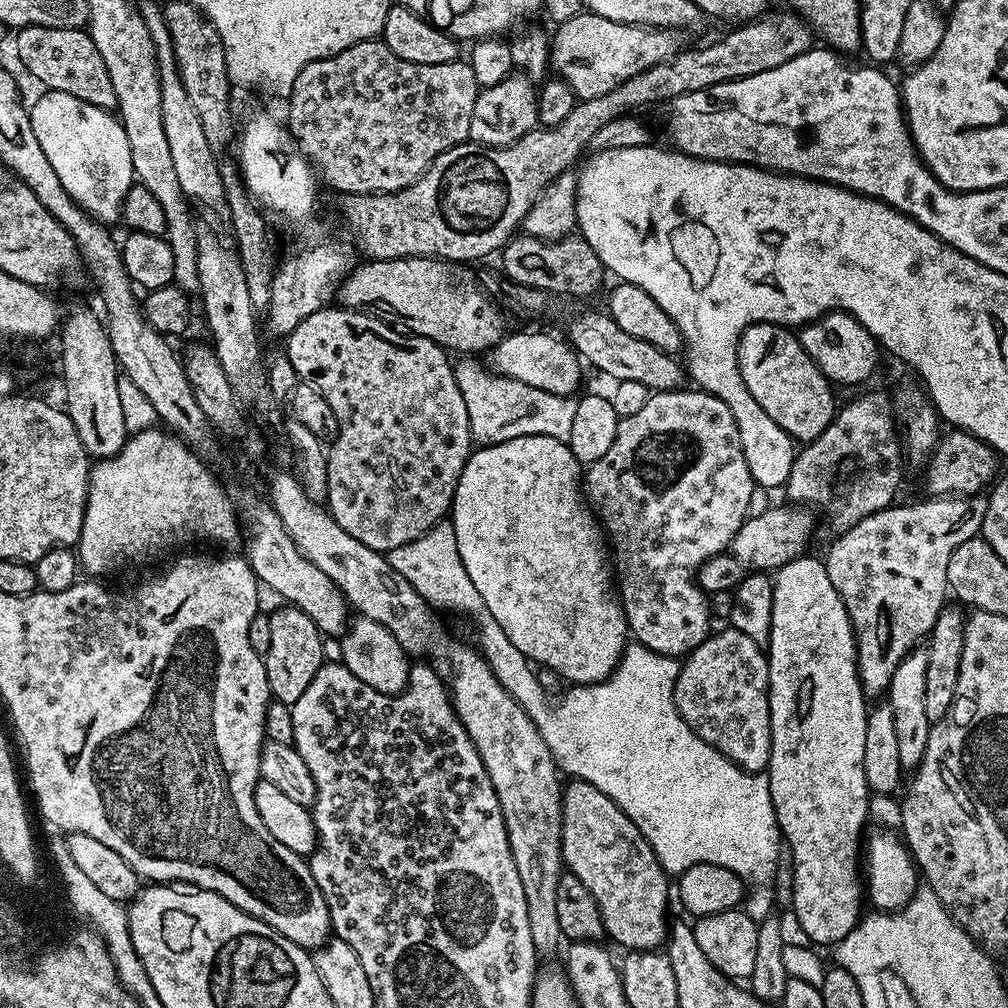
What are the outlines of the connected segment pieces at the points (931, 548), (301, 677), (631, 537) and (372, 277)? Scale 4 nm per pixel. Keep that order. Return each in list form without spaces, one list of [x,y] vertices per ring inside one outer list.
[[[980,494],[927,499],[921,504],[897,503],[862,518],[862,522],[835,537],[836,541],[829,546],[824,560],[826,574],[830,574],[830,582],[834,582],[834,590],[838,590],[846,606],[852,632],[856,635],[856,669],[860,672],[860,685],[868,698],[883,697],[887,693],[902,658],[931,633],[938,614],[946,606],[947,600],[944,599],[950,596],[950,554],[958,550],[962,542],[977,539],[986,518],[988,502]]]
[[[280,606],[276,613],[268,616],[270,622],[270,650],[262,653],[266,666],[268,691],[273,701],[291,705],[302,698],[306,686],[318,674],[318,670],[326,662],[324,656],[325,637],[318,625],[310,622],[302,610],[291,606]]]
[[[703,390],[688,391],[652,392],[646,406],[642,406],[638,414],[630,414],[621,419],[618,434],[614,434],[614,443],[610,445],[610,450],[606,450],[606,454],[602,454],[598,462],[587,465],[586,468],[586,499],[598,513],[598,519],[610,541],[610,552],[614,557],[614,576],[618,581],[620,605],[624,607],[628,631],[634,637],[635,643],[645,644],[650,650],[663,656],[677,658],[683,658],[693,652],[710,635],[713,625],[711,626],[712,612],[708,609],[709,597],[696,583],[696,572],[712,556],[721,555],[731,545],[734,534],[738,534],[738,530],[748,519],[747,506],[750,504],[753,488],[752,475],[742,454],[742,442],[738,438],[738,426],[734,422],[734,414],[730,414],[730,406],[726,406],[726,402]]]
[[[403,256],[397,260],[369,259],[364,263],[368,264],[358,265],[352,273],[349,271],[339,281],[339,303],[343,307],[354,312],[364,312],[366,315],[383,320],[385,324],[393,325],[405,333],[430,338],[452,354],[455,352],[476,354],[472,352],[480,352],[483,348],[484,351],[490,350],[498,341],[504,339],[506,335],[504,316],[488,301],[483,286],[476,281],[475,274],[468,269],[471,267],[431,256]]]

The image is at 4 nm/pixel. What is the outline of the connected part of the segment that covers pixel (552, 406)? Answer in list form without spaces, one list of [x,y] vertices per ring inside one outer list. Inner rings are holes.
[[[464,358],[461,360],[464,361],[455,365],[456,381],[458,382],[458,390],[462,390],[462,399],[466,402],[466,414],[470,418],[473,441],[479,442],[481,445],[497,444],[519,436],[549,436],[567,441],[570,425],[574,423],[575,399],[567,396],[555,396],[546,390],[518,386],[516,381],[507,378],[496,378],[493,384],[485,386],[484,392],[476,392],[476,364],[472,361],[475,359]]]

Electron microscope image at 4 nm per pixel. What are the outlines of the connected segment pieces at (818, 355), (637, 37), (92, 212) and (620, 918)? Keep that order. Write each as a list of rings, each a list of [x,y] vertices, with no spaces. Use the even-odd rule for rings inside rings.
[[[827,312],[817,320],[811,320],[799,329],[800,345],[810,354],[810,358],[822,370],[822,374],[833,385],[864,384],[876,372],[880,364],[882,349],[876,343],[870,330],[862,326],[849,312]]]
[[[580,10],[556,30],[550,36],[551,71],[568,83],[580,100],[598,98],[614,90],[614,86],[622,86],[626,78],[634,78],[634,74],[671,60],[682,48],[672,33],[675,31],[667,27],[642,28],[638,24],[619,24],[587,10]]]
[[[51,90],[41,93],[30,104],[30,115],[38,146],[42,146],[42,154],[54,166],[58,182],[66,186],[66,194],[88,215],[101,222],[118,220],[124,195],[134,183],[124,129],[115,119],[108,120],[107,112],[99,108],[99,103]]]
[[[569,779],[563,785],[562,799],[564,829],[560,845],[564,866],[585,884],[590,894],[594,894],[607,939],[634,952],[659,949],[670,935],[670,877],[658,862],[650,842],[644,840],[628,815],[593,784]]]

